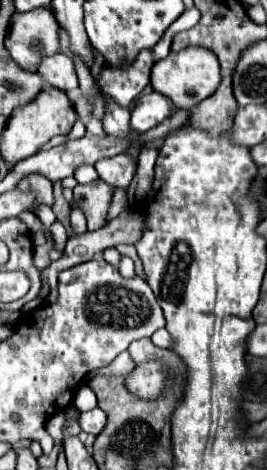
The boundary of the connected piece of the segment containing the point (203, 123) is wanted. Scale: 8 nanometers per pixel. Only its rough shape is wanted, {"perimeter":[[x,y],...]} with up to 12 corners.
{"perimeter":[[231,72],[215,94],[191,108],[189,126],[213,136],[231,128],[237,112]]}

